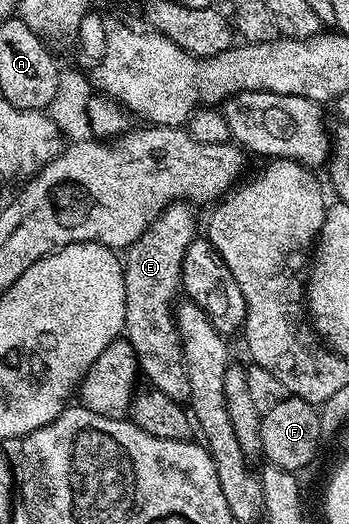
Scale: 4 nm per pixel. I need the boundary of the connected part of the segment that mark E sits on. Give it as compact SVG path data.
M187 202L168 205L135 243L125 250L122 261L126 292L125 340L131 343L137 366L150 381L148 383L181 403L186 403L190 397L190 379L176 327L174 304L181 288L182 259L185 258L186 248L198 233L193 212L195 210Z

